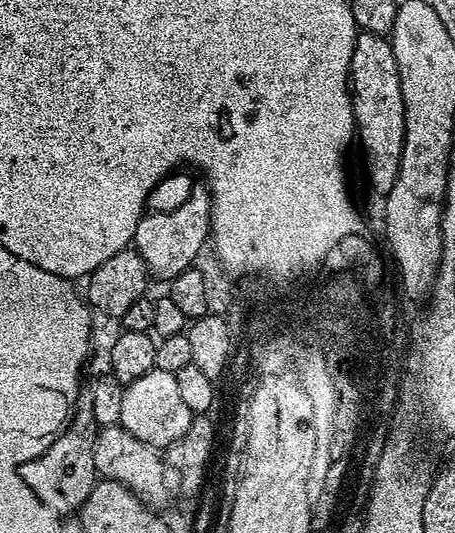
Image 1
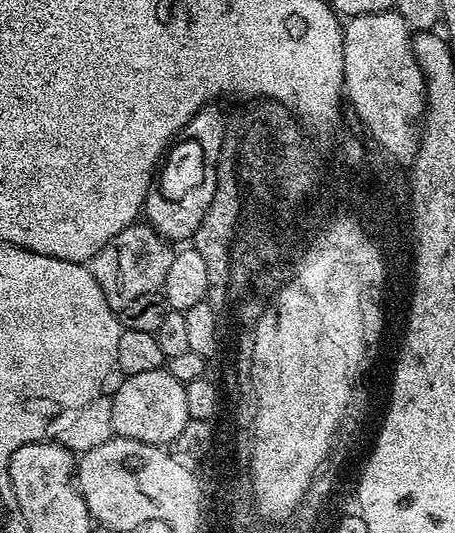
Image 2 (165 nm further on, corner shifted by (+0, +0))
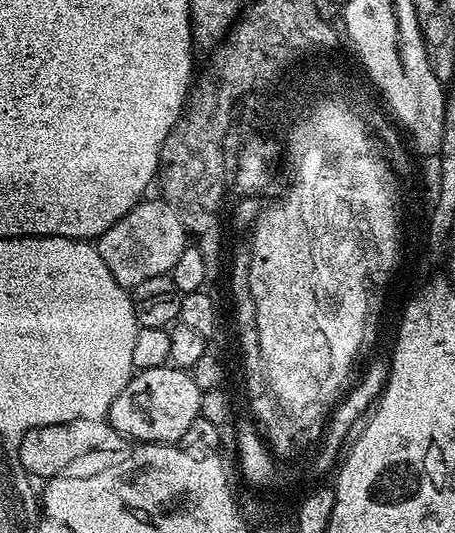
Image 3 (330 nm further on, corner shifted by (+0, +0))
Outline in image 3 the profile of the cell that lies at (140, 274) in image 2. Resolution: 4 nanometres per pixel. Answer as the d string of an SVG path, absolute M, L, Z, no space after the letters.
M162 198L143 199L112 224L96 242L103 261L120 285L129 290L154 277L171 273L182 250L188 247L188 235L176 211Z

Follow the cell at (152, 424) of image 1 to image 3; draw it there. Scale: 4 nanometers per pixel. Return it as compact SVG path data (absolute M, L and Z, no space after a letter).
M175 366L151 368L145 372L137 371L132 380L126 382L122 394L118 394L118 398L114 398L106 420L107 423L112 423L114 431L129 436L134 440L132 442L176 444L182 438L182 434L186 434L190 422L194 422L200 416L200 395L200 387L194 382L191 371Z

